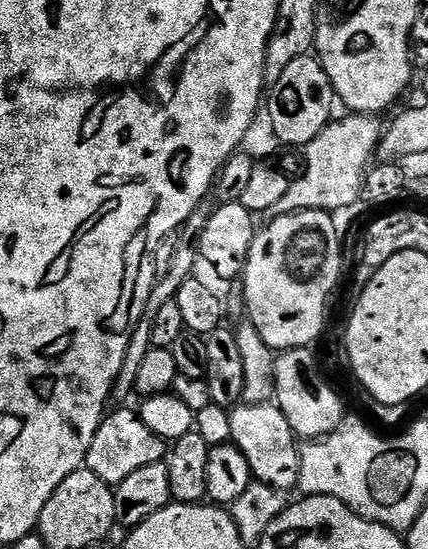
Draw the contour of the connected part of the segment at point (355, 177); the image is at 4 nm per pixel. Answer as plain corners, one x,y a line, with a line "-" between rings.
346,115
332,120
321,135
305,146
307,166
303,174
292,180
288,193
273,207
269,207
268,218
289,215
306,209
347,209
359,205
363,196
363,179
376,156
379,142
383,139
384,126
375,115

